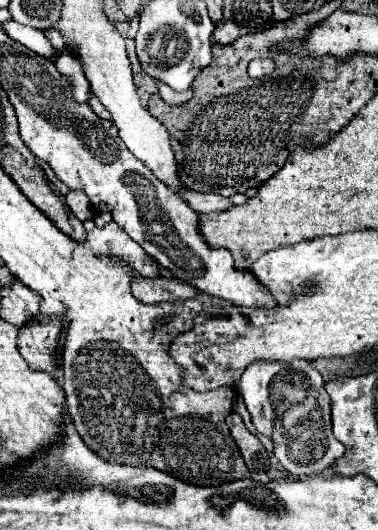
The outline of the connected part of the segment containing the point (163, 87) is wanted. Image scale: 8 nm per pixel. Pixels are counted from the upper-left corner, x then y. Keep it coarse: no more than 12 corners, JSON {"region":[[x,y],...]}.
{"region":[[156,81],[168,105],[180,105],[192,97],[192,89],[178,93],[164,81]]}

